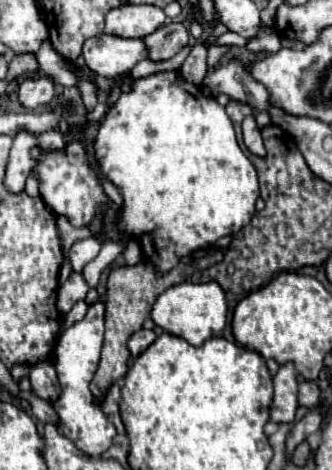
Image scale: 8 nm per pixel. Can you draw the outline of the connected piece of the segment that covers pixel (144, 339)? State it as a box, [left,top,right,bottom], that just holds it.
[128,328,156,356]

